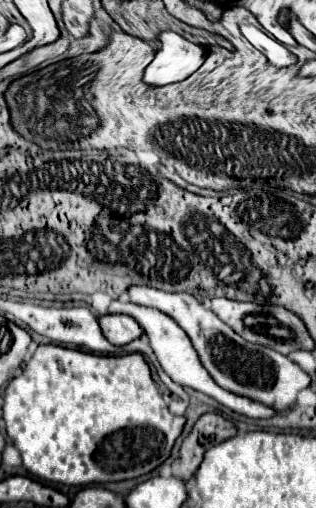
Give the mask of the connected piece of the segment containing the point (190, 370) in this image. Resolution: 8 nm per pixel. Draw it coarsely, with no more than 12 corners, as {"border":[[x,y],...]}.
{"border":[[114,300],[152,342],[164,372],[232,412],[270,418],[274,408],[220,388],[188,334],[164,312]]}

